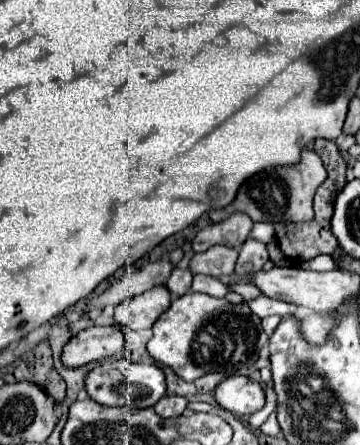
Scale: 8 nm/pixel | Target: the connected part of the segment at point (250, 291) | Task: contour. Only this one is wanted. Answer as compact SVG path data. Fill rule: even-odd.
M235 283L235 285L229 285L229 289L231 289L231 291L237 291L239 295L243 295L243 299L245 299L245 301L251 301L253 297L263 295L263 293L261 293L261 289L259 289L259 287L255 287L253 283Z

